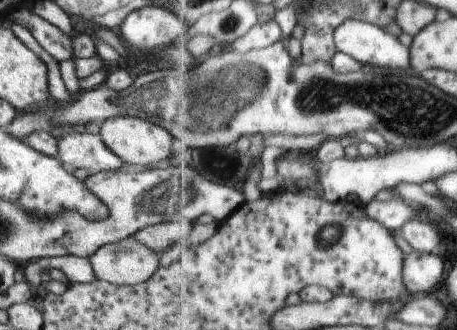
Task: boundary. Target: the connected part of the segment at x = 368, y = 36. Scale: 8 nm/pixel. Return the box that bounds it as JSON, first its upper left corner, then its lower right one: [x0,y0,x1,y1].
[336,18,412,71]

